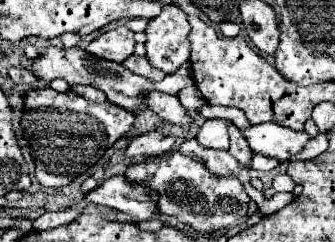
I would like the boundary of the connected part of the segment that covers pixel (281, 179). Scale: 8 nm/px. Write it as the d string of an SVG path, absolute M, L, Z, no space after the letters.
M278 174L274 178L274 188L276 188L276 192L292 192L294 190L294 182L290 180L288 174Z

